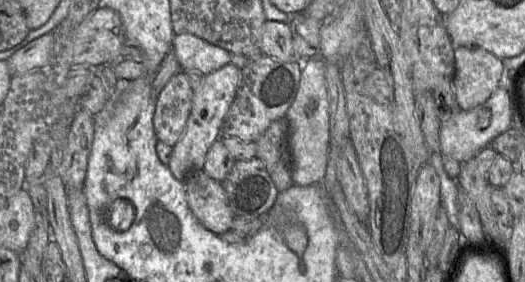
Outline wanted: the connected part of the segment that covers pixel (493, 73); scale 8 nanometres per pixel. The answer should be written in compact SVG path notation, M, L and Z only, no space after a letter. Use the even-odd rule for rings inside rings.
M455 47L453 87L462 110L485 103L502 85L502 59L477 47Z

